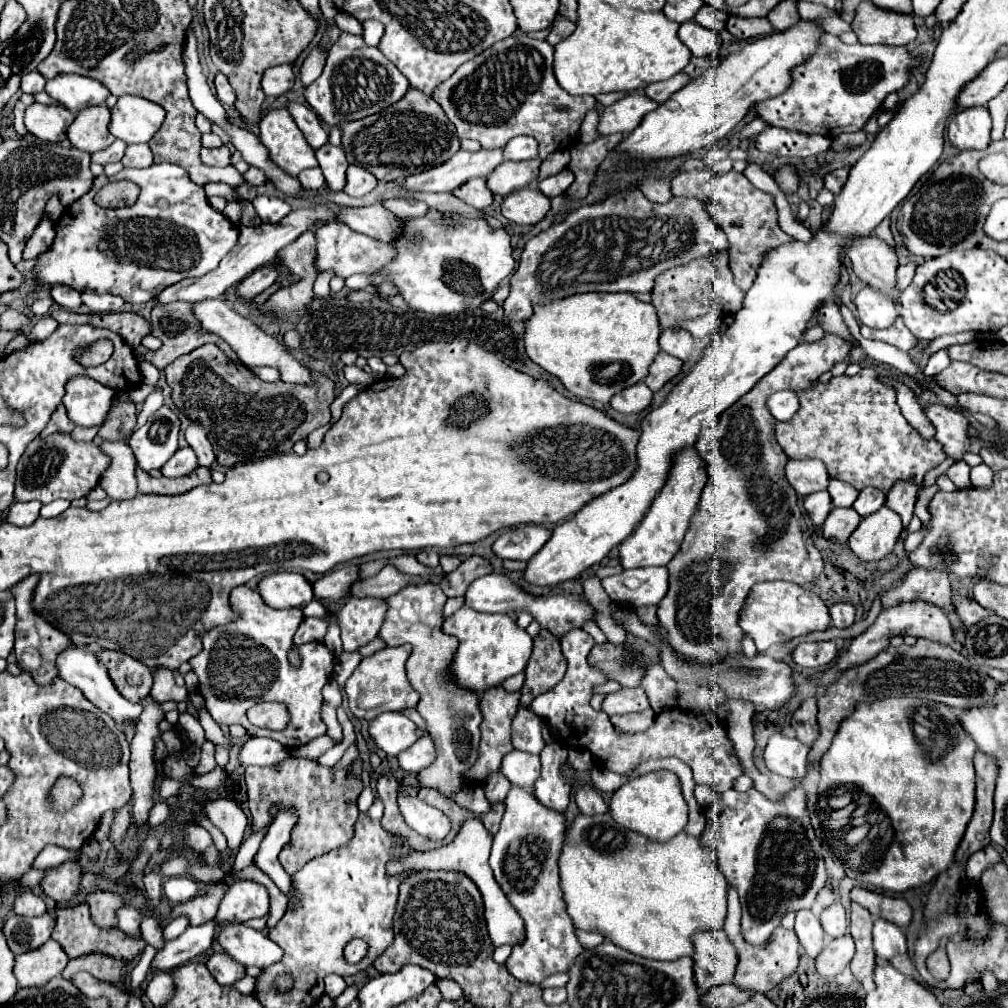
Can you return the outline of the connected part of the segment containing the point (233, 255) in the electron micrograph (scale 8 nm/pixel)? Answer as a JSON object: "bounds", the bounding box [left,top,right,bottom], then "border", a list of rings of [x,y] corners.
{"bounds":[155,206,337,304],"border":[[[309,206],[309,208],[301,208],[295,212],[289,212],[289,216],[285,216],[281,222],[277,224],[261,224],[257,228],[241,228],[239,234],[239,242],[237,246],[221,260],[221,266],[201,278],[185,278],[173,286],[167,286],[165,290],[161,290],[159,294],[155,294],[155,304],[169,304],[169,302],[203,302],[205,298],[219,298],[225,294],[225,290],[237,282],[241,282],[247,274],[251,274],[253,270],[269,264],[277,252],[281,250],[281,246],[287,246],[289,242],[295,242],[305,230],[309,230],[311,226],[319,226],[325,224],[329,220],[337,220],[337,212],[329,210],[327,206]]]}

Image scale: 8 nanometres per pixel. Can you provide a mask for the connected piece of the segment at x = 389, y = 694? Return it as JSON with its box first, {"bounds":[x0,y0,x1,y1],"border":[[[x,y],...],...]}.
{"bounds":[345,644,419,720],"border":[[[403,644],[397,648],[383,648],[375,652],[369,658],[361,660],[361,666],[351,674],[351,678],[345,682],[345,692],[347,692],[347,702],[351,712],[359,720],[373,720],[381,712],[403,712],[407,708],[415,708],[419,694],[411,688],[407,680],[407,670],[405,662],[411,654],[411,646]]]}

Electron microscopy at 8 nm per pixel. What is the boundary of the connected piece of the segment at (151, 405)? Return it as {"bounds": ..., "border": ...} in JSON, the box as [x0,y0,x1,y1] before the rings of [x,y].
{"bounds":[135,390,163,430],"border":[[[160,390],[153,392],[147,397],[143,404],[142,411],[137,416],[135,430],[142,427],[147,422],[149,416],[163,405],[163,400],[162,392]]]}

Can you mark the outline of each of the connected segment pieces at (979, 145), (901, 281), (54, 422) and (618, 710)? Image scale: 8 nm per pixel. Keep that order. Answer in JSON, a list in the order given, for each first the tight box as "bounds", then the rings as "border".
[{"bounds":[949,106,991,150],"border":[[[971,106],[949,122],[949,140],[957,150],[985,150],[989,144],[991,116],[985,106]]]},{"bounds":[897,264,917,292],"border":[[[903,264],[903,266],[899,266],[899,270],[897,270],[897,290],[899,292],[903,292],[911,284],[915,268],[917,268],[915,264]]]},{"bounds":[43,404,75,434],"border":[[[61,404],[61,406],[57,406],[57,410],[53,412],[53,416],[51,416],[49,424],[45,426],[43,434],[53,434],[53,432],[71,432],[73,428],[75,428],[75,424],[73,424],[73,420],[67,416],[65,406]]]},{"bounds":[603,688,649,714],"border":[[[621,688],[617,692],[611,692],[603,700],[603,710],[613,714],[631,714],[631,712],[643,712],[649,708],[645,690],[641,688]]]}]

